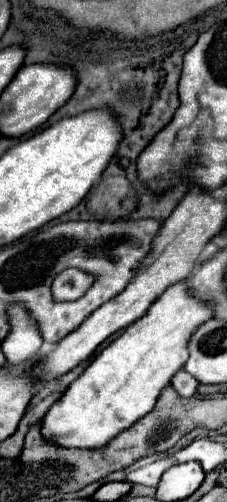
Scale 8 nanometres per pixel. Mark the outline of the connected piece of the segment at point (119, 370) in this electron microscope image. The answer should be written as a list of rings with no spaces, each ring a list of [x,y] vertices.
[[[185,282],[173,284],[151,304],[143,318],[135,320],[119,338],[103,348],[101,354],[83,370],[83,374],[65,390],[61,400],[55,402],[45,414],[41,432],[45,436],[53,436],[55,444],[65,448],[101,448],[101,444],[107,444],[107,440],[129,428],[135,420],[145,416],[155,406],[159,392],[169,384],[171,376],[187,360],[187,340],[191,332],[195,332],[195,328],[209,318],[211,310],[205,304],[199,304],[199,300],[191,300],[191,296],[187,296]]]

